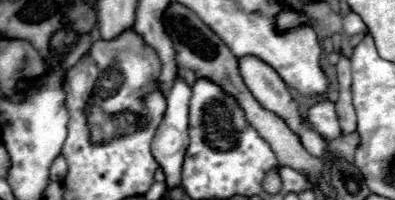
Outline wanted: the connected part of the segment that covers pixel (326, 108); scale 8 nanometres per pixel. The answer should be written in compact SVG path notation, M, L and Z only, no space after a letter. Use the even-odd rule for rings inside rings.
M328 100L318 102L316 106L312 106L308 110L308 124L312 130L316 130L318 134L322 134L326 138L338 138L340 136L338 116L334 110L334 104Z

